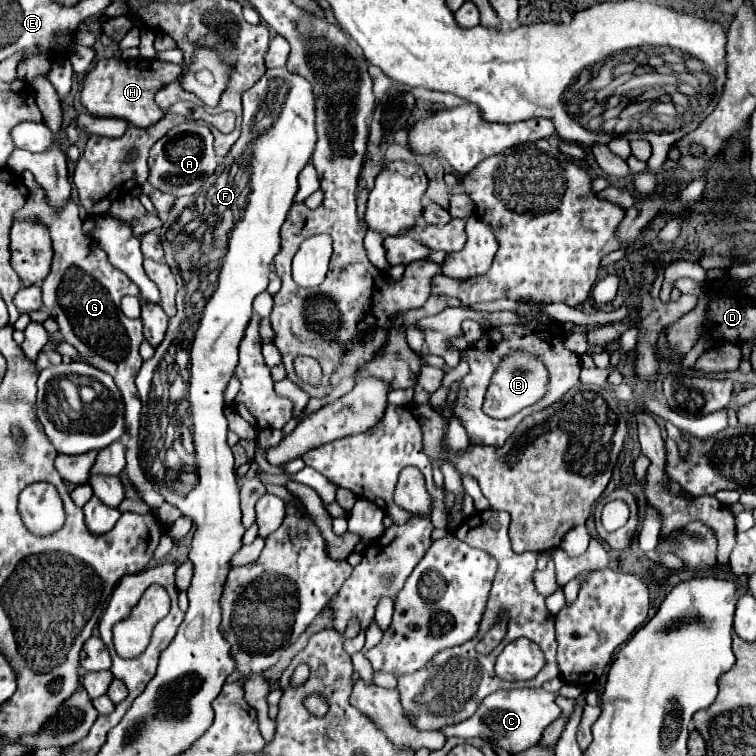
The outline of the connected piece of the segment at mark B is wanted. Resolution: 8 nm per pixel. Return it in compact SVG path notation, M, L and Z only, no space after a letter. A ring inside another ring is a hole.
M515 351L509 357L505 357L499 365L499 369L495 371L491 385L487 389L485 395L485 403L483 403L483 411L491 417L511 417L517 411L521 411L523 407L529 407L531 403L539 401L545 393L545 385L547 385L547 369L543 367L543 363L533 357L531 353L523 353L523 351Z

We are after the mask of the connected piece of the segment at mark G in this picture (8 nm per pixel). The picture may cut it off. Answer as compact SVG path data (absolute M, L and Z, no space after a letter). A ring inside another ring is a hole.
M29 171L23 173L23 185L29 191L29 199L23 209L15 211L13 219L39 219L49 229L55 249L51 273L41 287L43 303L49 309L51 317L57 321L63 341L73 345L87 363L103 369L115 379L117 387L123 393L129 433L137 435L141 399L137 393L135 377L139 373L139 367L143 365L143 359L139 355L139 345L143 341L143 323L141 319L129 319L123 315L121 299L125 295L139 297L139 287L131 279L127 279L127 275L111 267L107 255L103 255L103 249L99 245L93 245L91 237L83 235L83 219L79 217L79 207L71 197L63 207L51 207L47 203L43 187Z

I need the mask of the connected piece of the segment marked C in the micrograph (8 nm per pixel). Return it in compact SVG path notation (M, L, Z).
M511 689L511 691L497 691L491 693L481 705L479 711L475 711L473 717L469 717L467 721L461 721L459 725L449 725L443 727L443 735L445 737L479 737L479 739L487 739L495 745L499 745L501 749L509 751L511 755L517 755L533 745L537 745L543 737L543 731L549 723L553 723L559 715L561 709L555 703L555 693L549 693L545 689Z

